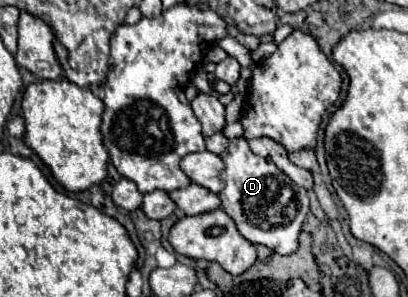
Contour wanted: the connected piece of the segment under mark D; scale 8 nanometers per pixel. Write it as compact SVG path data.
M230 139L230 145L220 153L220 159L226 167L222 171L224 189L218 197L222 201L222 209L234 219L238 233L250 243L266 245L280 255L294 253L298 249L298 233L302 231L302 223L308 215L306 189L298 187L272 161L254 155L246 139Z

